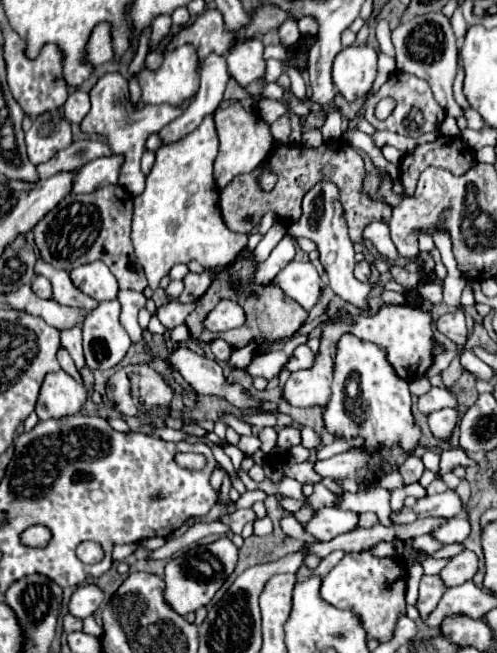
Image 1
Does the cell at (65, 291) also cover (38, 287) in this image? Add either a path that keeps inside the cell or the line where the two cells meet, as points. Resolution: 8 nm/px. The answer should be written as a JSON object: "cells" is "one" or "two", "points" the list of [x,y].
{"cells":"two","points":[[36,276],[43,276],[49,279],[52,285],[53,298]]}

